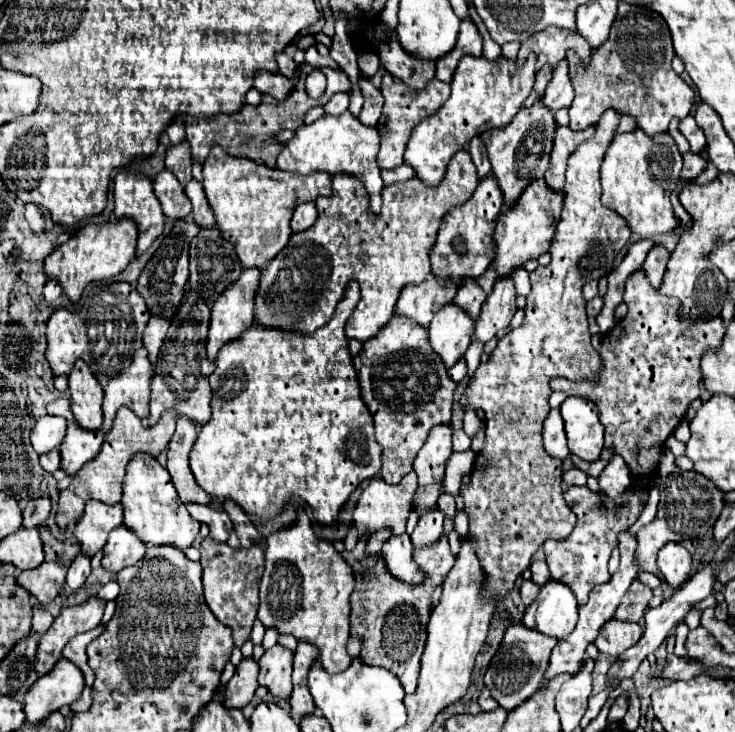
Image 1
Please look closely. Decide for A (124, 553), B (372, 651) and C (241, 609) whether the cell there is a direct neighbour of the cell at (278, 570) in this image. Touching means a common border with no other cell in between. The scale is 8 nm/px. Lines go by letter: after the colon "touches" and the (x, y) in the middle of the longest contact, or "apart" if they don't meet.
A: apart
B: touches (351, 593)
C: touches (260, 581)

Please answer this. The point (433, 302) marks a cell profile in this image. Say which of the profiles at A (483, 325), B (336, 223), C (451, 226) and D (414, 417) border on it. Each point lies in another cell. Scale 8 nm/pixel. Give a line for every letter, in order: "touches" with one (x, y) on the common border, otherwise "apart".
A: apart
B: touches (407, 285)
C: touches (437, 276)
D: touches (410, 318)

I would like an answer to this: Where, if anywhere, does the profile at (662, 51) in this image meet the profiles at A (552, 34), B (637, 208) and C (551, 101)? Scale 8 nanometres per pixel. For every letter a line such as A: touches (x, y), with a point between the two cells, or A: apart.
A: touches (579, 57)
B: touches (652, 134)
C: touches (571, 81)

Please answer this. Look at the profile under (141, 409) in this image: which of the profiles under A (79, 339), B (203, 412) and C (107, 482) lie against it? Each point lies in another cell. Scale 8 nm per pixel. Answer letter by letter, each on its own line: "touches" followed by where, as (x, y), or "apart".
A: touches (127, 367)
B: touches (150, 393)
C: touches (130, 409)

